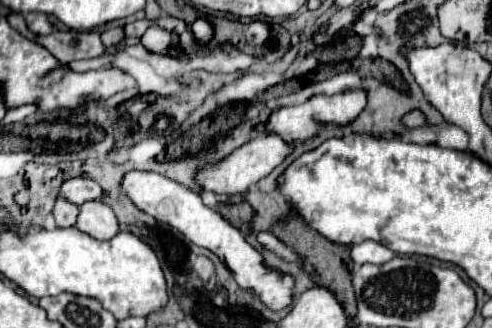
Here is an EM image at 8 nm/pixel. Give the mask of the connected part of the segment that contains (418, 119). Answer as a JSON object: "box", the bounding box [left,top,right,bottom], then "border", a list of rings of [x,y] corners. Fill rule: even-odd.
{"box":[402,109,426,129],"border":[[[412,109],[412,111],[408,111],[408,113],[402,117],[402,125],[408,127],[408,129],[418,127],[418,125],[426,125],[426,115],[424,115],[422,111],[418,111],[418,109]]]}

